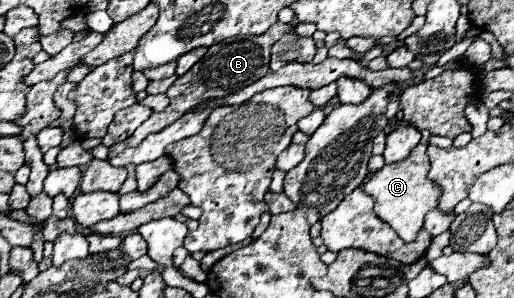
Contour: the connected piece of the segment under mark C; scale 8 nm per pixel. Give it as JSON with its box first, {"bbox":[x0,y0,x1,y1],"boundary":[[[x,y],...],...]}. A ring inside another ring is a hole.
{"bbox":[361,145,441,243],"boundary":[[[417,145],[411,155],[403,163],[385,165],[379,169],[367,183],[361,185],[361,189],[375,199],[375,215],[383,219],[393,231],[407,243],[411,243],[417,233],[423,227],[425,215],[437,207],[437,199],[441,191],[433,181],[427,177],[429,173],[429,157],[427,157],[427,145]]]}

